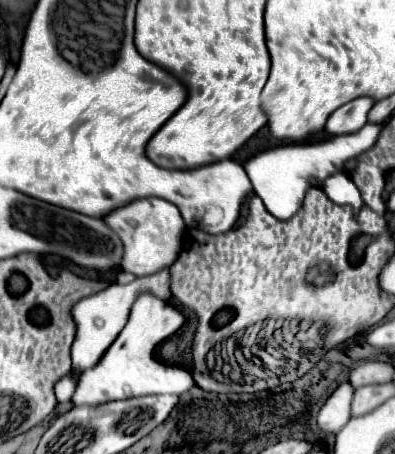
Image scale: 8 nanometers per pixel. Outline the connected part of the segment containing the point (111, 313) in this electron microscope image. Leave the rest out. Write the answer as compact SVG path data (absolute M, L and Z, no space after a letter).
M169 267L150 276L137 277L134 282L130 282L126 286L120 286L120 284L114 282L106 290L102 290L102 292L90 296L90 298L80 300L72 308L74 310L72 316L76 320L76 338L74 338L74 344L72 344L72 372L68 376L60 378L54 386L58 402L68 402L74 394L74 388L76 388L76 376L82 370L98 364L100 356L112 344L114 336L124 328L124 324L128 320L128 314L130 314L130 308L132 308L134 300L140 296L140 292L152 292L152 294L160 296L162 300L168 300L171 297Z

